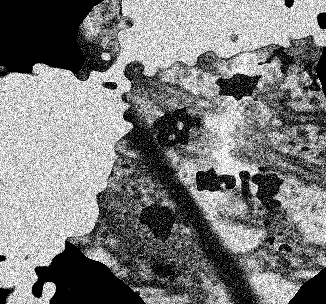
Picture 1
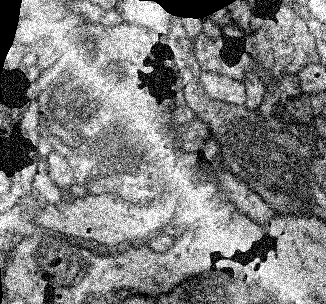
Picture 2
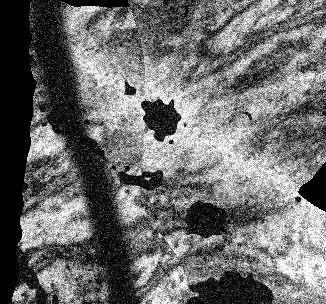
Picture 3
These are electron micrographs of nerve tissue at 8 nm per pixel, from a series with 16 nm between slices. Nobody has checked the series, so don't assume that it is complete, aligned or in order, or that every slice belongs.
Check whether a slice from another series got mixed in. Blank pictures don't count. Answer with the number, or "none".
2

